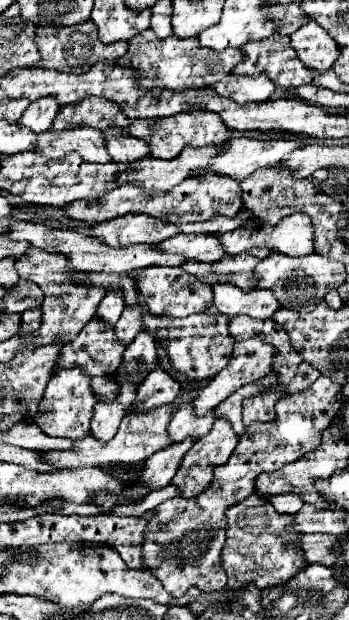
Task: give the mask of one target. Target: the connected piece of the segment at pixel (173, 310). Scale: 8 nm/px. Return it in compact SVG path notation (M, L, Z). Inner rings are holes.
M161 266L145 268L137 276L137 288L143 294L149 312L159 314L159 316L181 318L181 316L189 316L189 314L195 314L195 312L205 312L211 306L211 300L213 300L211 286L193 278L183 268L161 268Z

